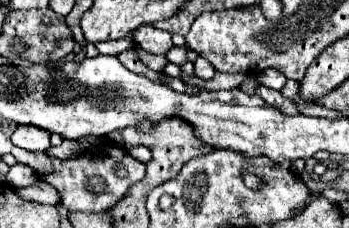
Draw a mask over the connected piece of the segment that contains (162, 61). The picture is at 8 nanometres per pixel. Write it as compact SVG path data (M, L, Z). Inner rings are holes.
M137 46L137 58L139 58L145 66L149 66L151 70L155 70L155 72L165 72L165 66L169 64L169 60L167 60L165 56L151 56L149 52L143 52L139 46Z

